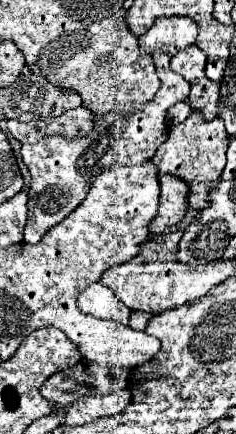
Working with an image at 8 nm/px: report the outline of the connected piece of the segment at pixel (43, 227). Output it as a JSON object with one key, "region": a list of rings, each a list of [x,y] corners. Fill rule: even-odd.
{"region":[[[163,52],[153,54],[153,62],[161,80],[161,88],[141,112],[129,116],[95,116],[95,128],[85,138],[69,140],[63,136],[51,136],[39,140],[37,144],[25,144],[21,148],[23,164],[31,174],[29,218],[23,238],[27,244],[37,244],[49,228],[63,222],[81,204],[97,174],[115,164],[141,164],[145,160],[151,160],[157,148],[167,140],[167,110],[189,96],[189,82],[169,68],[169,56],[165,56]]]}

